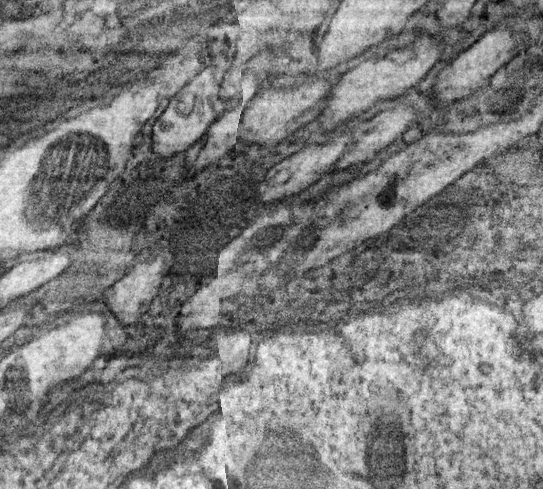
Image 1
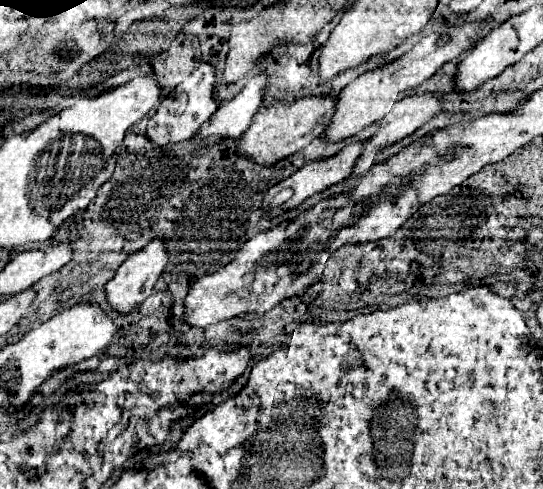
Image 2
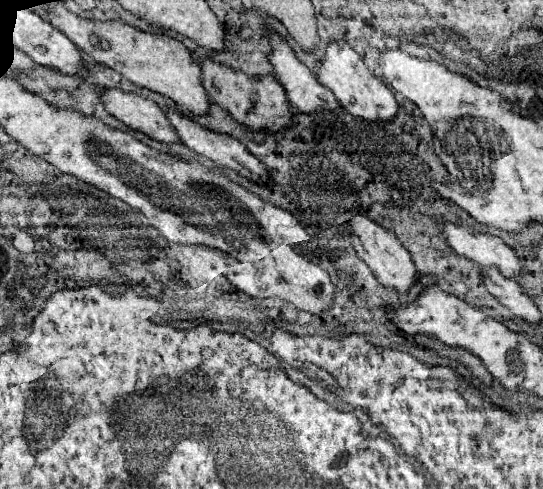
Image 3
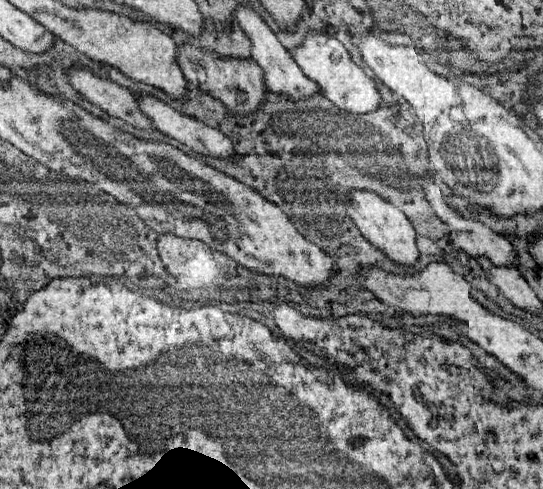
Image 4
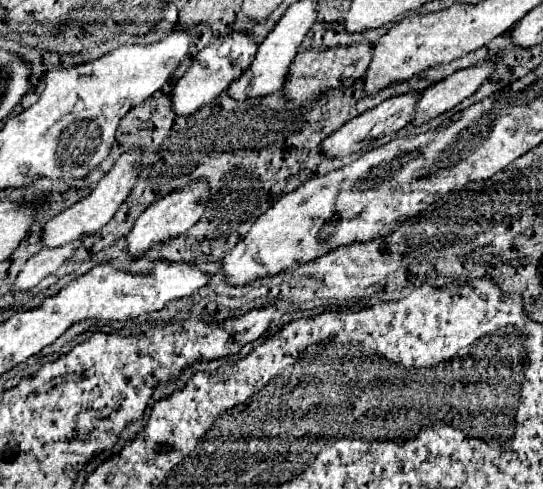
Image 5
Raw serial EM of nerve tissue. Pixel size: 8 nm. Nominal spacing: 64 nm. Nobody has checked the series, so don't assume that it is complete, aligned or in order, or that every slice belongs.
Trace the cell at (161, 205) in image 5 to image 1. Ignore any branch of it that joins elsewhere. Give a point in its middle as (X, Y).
(131, 299)

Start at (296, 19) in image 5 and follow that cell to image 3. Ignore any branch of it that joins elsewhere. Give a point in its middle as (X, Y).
(303, 90)

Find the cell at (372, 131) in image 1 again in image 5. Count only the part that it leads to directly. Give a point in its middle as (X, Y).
(436, 100)

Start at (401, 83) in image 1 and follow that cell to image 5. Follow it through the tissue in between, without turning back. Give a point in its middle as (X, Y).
(412, 47)

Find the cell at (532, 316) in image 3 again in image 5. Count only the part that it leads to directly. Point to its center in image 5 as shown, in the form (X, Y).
(46, 262)

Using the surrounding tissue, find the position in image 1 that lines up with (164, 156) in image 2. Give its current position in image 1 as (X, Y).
(171, 157)

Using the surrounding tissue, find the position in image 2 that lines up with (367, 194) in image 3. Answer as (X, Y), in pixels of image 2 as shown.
(179, 211)

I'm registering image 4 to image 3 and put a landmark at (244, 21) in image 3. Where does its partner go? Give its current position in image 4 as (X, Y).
(232, 17)

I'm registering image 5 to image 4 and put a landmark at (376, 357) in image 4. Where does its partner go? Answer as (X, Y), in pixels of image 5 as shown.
(164, 366)

